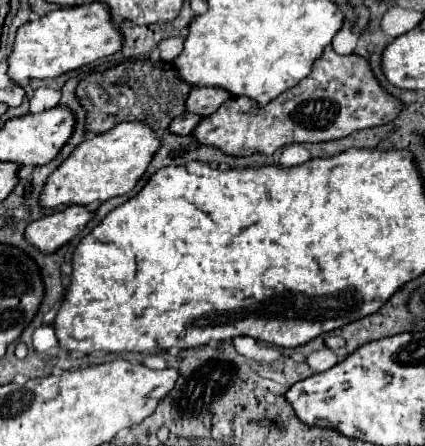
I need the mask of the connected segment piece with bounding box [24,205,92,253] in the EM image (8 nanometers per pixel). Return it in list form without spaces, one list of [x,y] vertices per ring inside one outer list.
[[[70,205],[58,213],[32,221],[24,231],[24,239],[42,253],[54,253],[78,235],[90,219],[92,211],[88,207]]]

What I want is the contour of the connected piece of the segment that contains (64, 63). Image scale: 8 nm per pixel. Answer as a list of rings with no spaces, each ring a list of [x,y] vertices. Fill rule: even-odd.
[[[82,5],[82,7],[60,7],[56,11],[46,13],[40,19],[24,23],[12,45],[12,53],[8,55],[8,77],[14,83],[26,79],[52,79],[66,71],[88,65],[100,57],[114,55],[120,51],[122,37],[116,27],[112,27],[110,13],[104,5]]]

